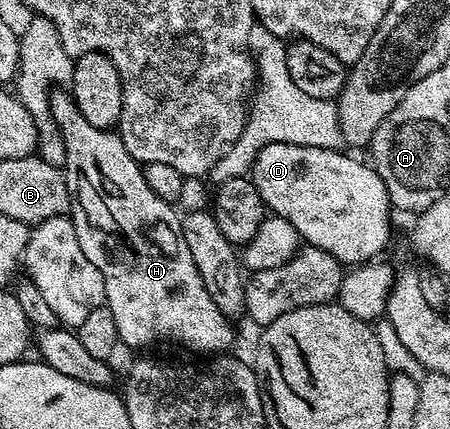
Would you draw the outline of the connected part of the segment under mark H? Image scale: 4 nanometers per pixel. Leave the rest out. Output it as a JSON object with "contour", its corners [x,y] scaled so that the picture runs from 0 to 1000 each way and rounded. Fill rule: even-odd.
{"contour":[[[129,205],[113,217],[111,259],[120,273],[120,284],[129,291],[131,308],[138,310],[147,345],[142,403],[160,455],[162,478],[169,483],[169,499],[171,490],[176,499],[176,508],[169,508],[169,550],[178,559],[178,578],[187,587],[187,597],[196,597],[196,606],[204,606],[204,615],[213,615],[213,625],[231,643],[231,671],[236,674],[233,711],[244,716],[249,739],[258,746],[258,774],[262,776],[264,800],[278,809],[333,807],[340,797],[407,797],[422,816],[451,816],[458,830],[476,830],[487,821],[509,818],[502,814],[520,797],[520,769],[511,762],[511,755],[516,755],[513,744],[493,732],[489,718],[476,706],[453,653],[447,650],[438,634],[427,587],[420,585],[418,569],[404,548],[404,508],[398,494],[393,499],[387,492],[389,483],[380,473],[364,469],[356,457],[347,457],[347,448],[338,448],[338,438],[329,438],[329,420],[318,389],[289,361],[284,345],[276,345],[271,315],[251,301],[224,303],[222,298],[211,298],[207,289],[196,289],[196,280],[187,280],[187,270],[178,270],[178,252],[167,242],[164,221],[153,207]]]}

